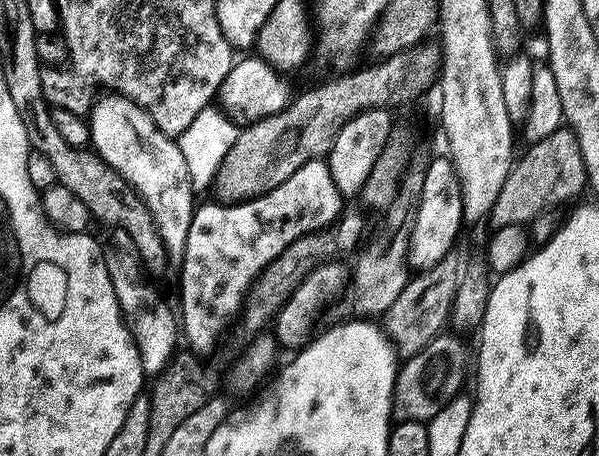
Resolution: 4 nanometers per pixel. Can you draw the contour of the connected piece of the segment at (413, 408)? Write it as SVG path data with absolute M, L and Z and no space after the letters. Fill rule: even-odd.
M441 333L423 351L410 356L407 363L398 368L395 376L395 392L391 395L391 409L394 418L399 421L417 421L428 424L446 405L448 399L464 390L463 379L457 372L451 371L451 363L447 355L463 355L467 347L455 335ZM451 371L451 372L450 372ZM448 374L448 375L447 375Z

